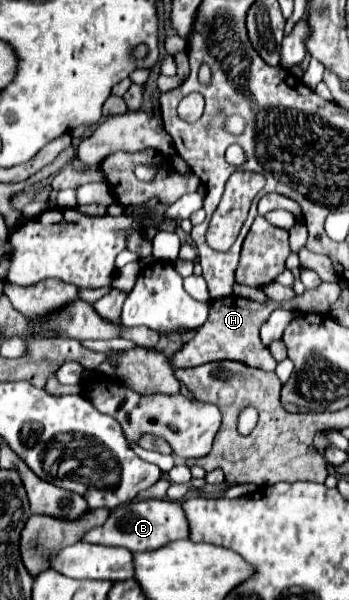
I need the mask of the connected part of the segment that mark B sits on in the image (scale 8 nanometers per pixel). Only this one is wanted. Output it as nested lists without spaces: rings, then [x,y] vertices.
[[[145,499],[145,501],[131,501],[113,509],[109,519],[101,527],[93,527],[83,535],[83,541],[105,547],[123,547],[135,553],[135,551],[151,551],[175,539],[187,539],[187,537],[189,537],[189,525],[179,503],[169,499]]]

